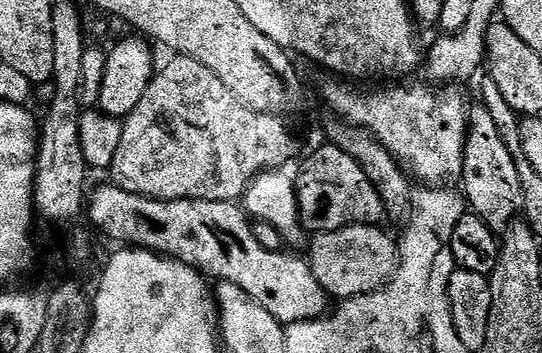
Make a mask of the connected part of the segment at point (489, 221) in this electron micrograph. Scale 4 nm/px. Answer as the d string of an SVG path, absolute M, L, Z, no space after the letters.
M483 105L469 108L469 131L465 135L463 169L460 176L465 179L463 198L468 210L478 215L492 231L508 231L525 206L523 185L519 181L519 169L515 169L515 157L511 157L511 149L507 149L503 133L499 133L494 118Z

